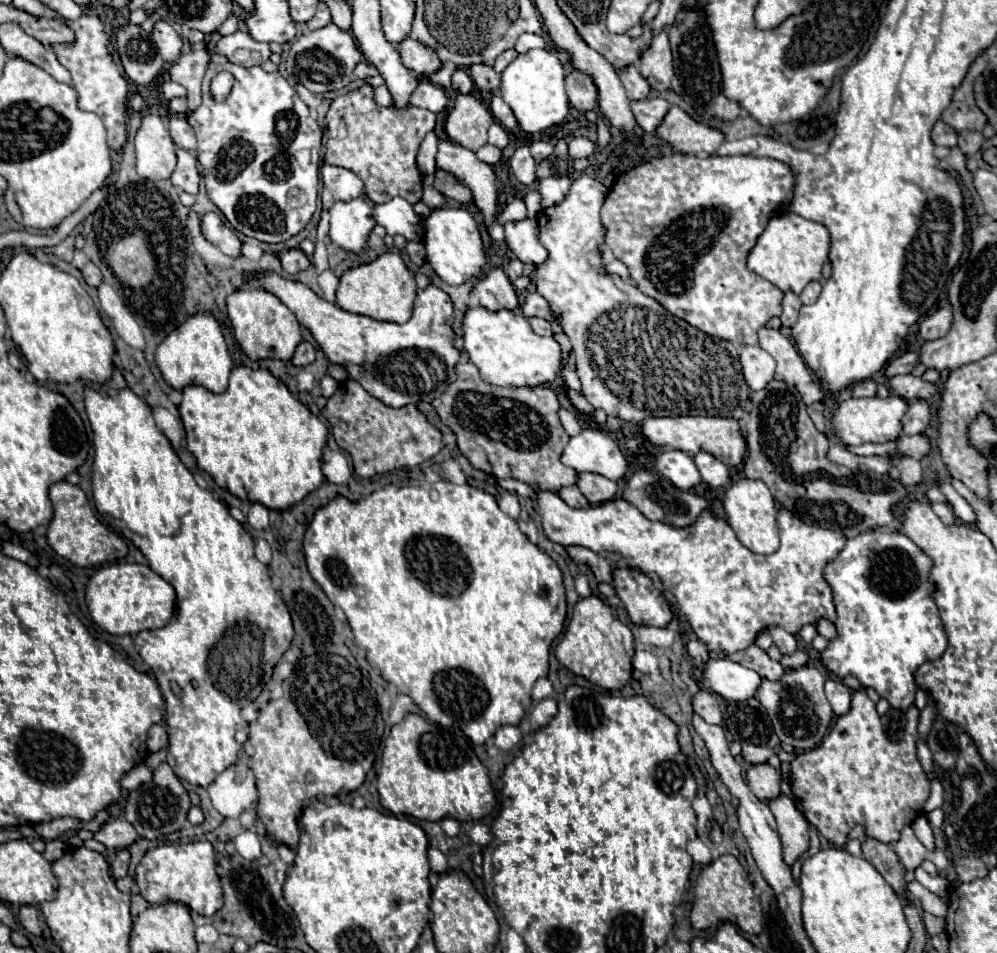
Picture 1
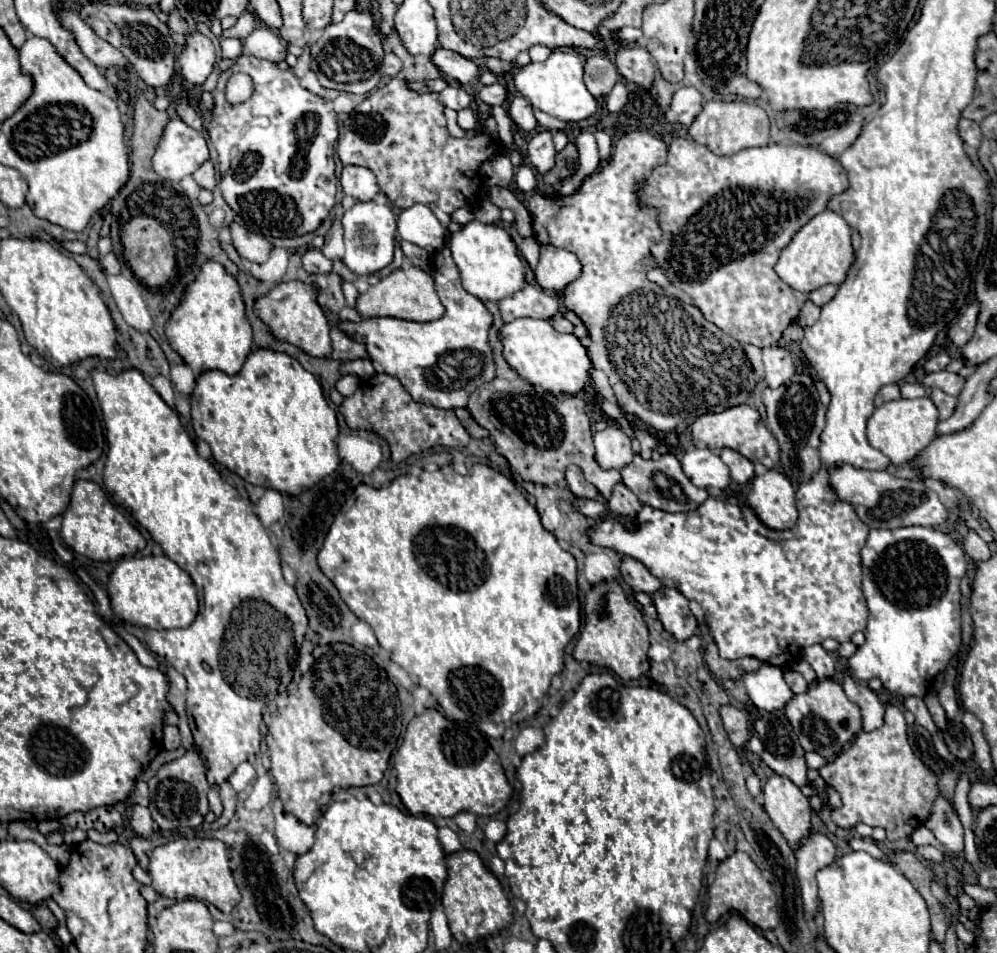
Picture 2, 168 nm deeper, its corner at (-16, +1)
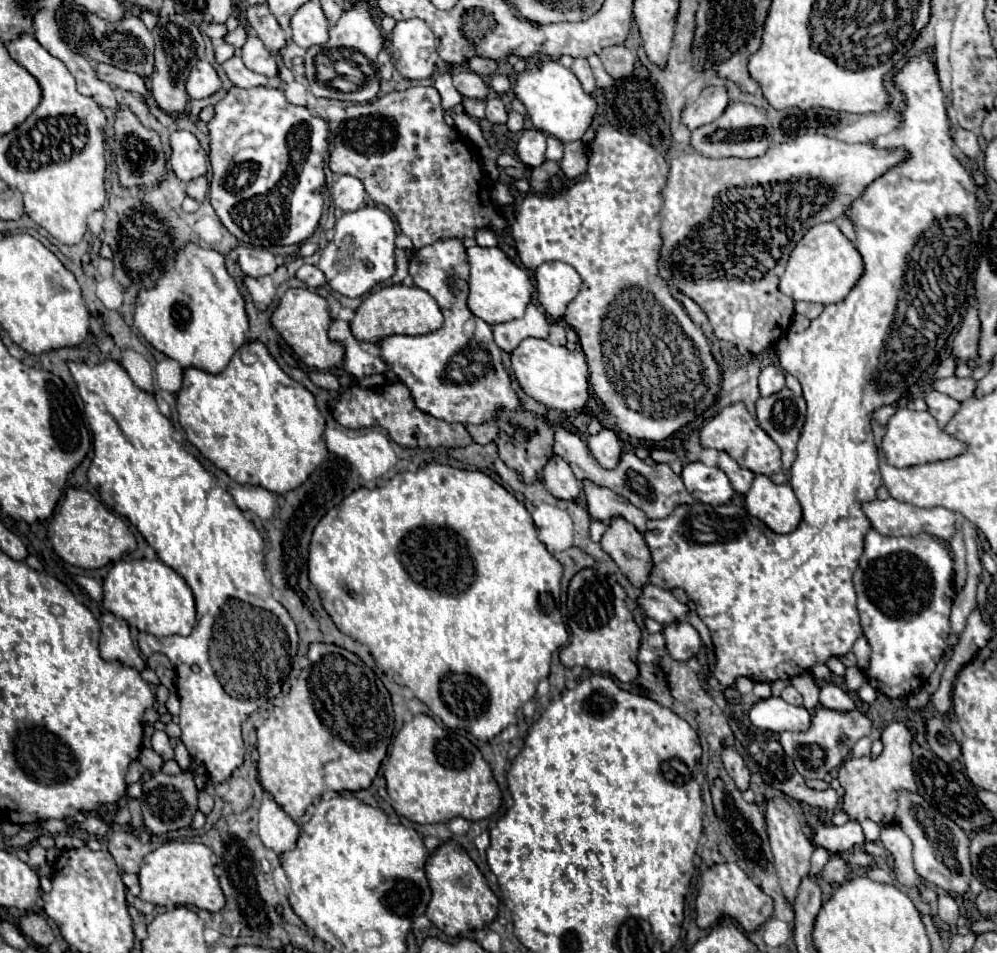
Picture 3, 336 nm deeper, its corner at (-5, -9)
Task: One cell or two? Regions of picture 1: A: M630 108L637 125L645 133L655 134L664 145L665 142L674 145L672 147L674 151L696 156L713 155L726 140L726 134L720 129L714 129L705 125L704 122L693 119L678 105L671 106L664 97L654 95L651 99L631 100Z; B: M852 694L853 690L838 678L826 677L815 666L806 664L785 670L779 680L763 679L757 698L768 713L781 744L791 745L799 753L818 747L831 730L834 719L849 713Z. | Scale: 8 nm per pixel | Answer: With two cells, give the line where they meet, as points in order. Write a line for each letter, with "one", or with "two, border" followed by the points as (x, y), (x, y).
A: two, border (670, 105), (665, 117), (656, 127), (655, 133)
B: two, border (827, 677), (824, 681), (824, 693), (832, 712), (836, 716)

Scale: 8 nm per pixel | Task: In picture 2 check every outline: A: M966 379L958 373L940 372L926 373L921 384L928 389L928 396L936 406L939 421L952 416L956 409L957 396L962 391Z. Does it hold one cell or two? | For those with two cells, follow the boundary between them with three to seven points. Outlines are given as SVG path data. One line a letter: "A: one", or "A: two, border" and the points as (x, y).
A: two, border (928, 392), (931, 389), (938, 388), (956, 397)

